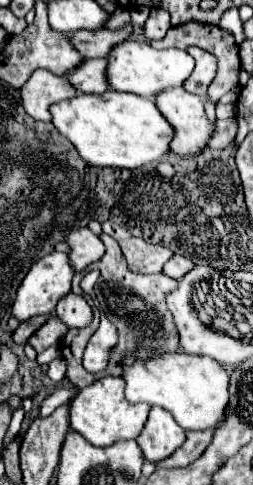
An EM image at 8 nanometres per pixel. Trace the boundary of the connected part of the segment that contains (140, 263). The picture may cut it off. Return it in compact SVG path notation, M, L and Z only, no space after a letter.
M105 222L103 232L117 240L117 244L121 246L121 252L125 254L127 264L133 272L159 274L159 272L163 272L165 262L173 256L173 252L169 248L165 248L161 244L145 242L143 238L133 236L127 228L123 228L115 222Z

